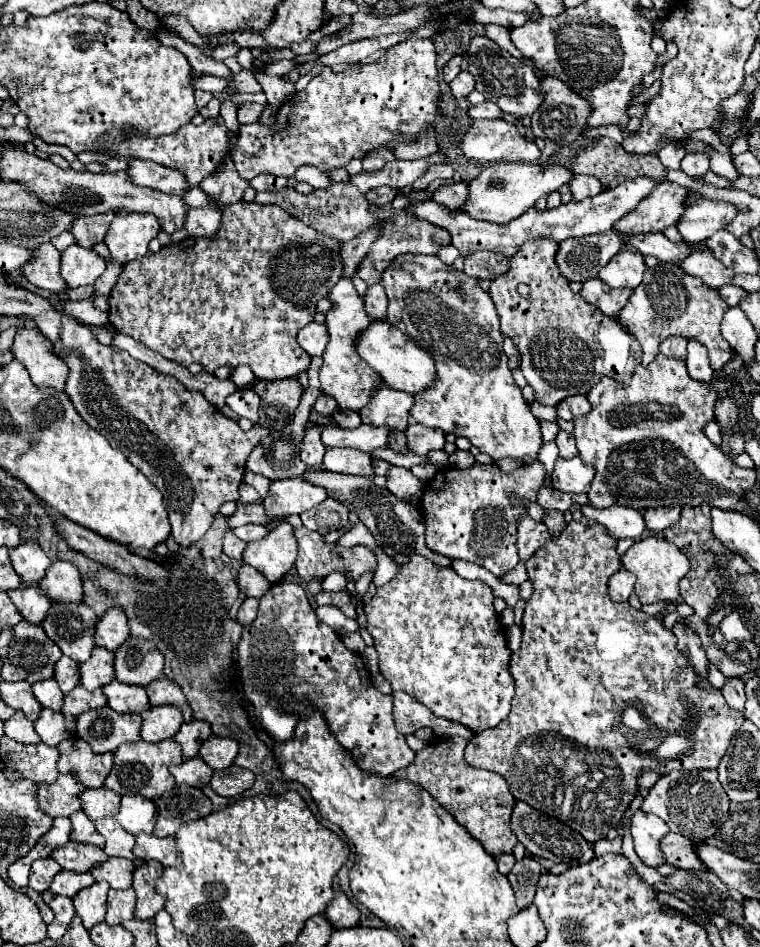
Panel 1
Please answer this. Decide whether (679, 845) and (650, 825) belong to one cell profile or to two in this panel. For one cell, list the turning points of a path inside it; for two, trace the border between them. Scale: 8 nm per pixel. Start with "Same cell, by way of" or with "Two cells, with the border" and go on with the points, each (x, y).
Two cells, with the border (667, 863), (667, 859), (665, 858), (664, 852), (661, 850), (660, 843), (661, 840), (668, 834), (669, 831)

